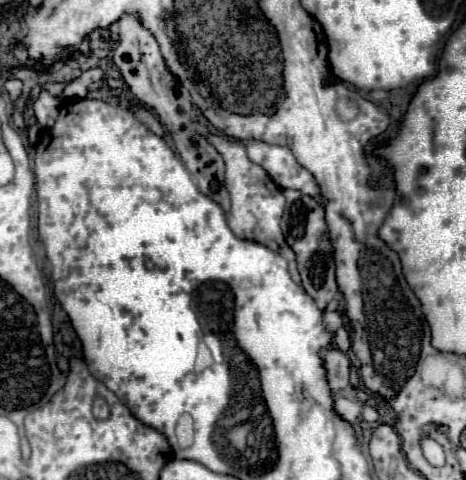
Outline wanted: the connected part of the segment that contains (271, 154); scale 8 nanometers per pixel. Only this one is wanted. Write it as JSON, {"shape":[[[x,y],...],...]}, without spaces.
{"shape":[[[257,140],[245,142],[245,146],[251,162],[259,164],[281,188],[295,188],[313,198],[321,196],[315,176],[295,160],[289,148],[271,146]]]}

